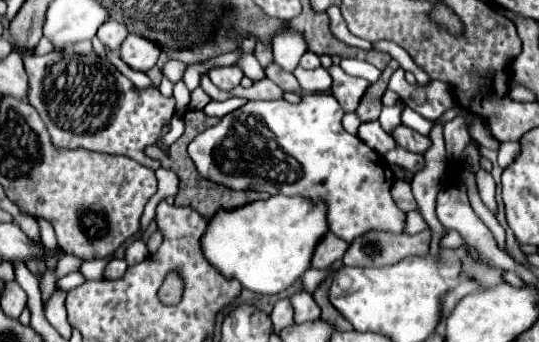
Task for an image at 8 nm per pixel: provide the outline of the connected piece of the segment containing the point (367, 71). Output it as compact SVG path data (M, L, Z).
M342 59L340 66L347 74L364 78L371 83L376 82L381 76L381 72L366 61Z

